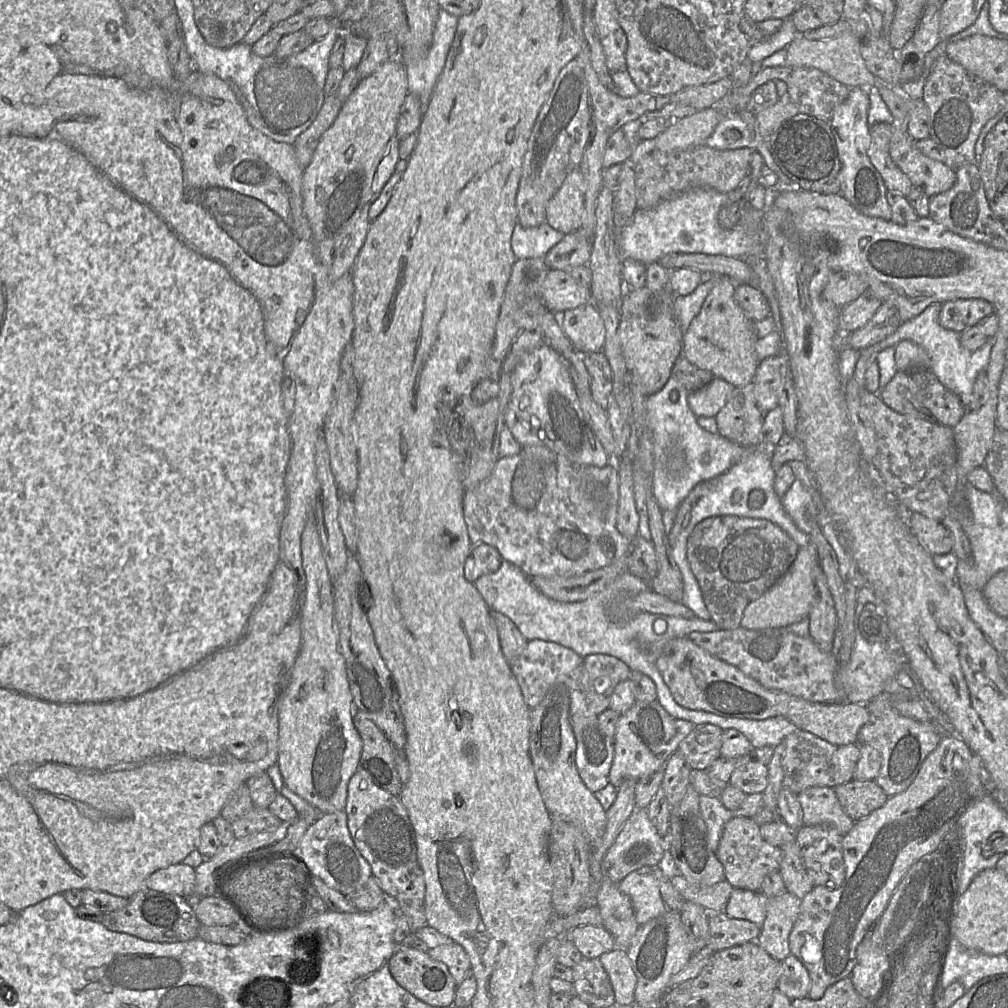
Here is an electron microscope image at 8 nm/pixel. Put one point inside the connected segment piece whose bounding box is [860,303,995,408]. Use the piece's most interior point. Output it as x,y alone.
956,368

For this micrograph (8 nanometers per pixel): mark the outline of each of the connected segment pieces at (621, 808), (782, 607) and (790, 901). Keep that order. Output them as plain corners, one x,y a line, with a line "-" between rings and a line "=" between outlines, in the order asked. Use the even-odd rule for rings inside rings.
636,781
624,782
617,789
617,796
609,810
606,811
607,823
604,834
604,847
606,851
614,843
623,829
625,823
636,808
635,803
=
809,542
806,546
800,547
795,561
787,572
769,590
745,608
740,626
750,630
782,628
807,617
814,599
814,571
819,563
814,544
=
790,892
768,898
766,916
757,939
772,958
783,962
789,956
789,935
799,916
801,899

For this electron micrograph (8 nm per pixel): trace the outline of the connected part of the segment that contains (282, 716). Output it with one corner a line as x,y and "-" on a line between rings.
310,517
301,537
302,565
306,591
301,615
301,647
279,700
277,766
284,785
315,807
321,814
342,811
348,782
359,769
362,739
353,723
353,698
347,680
345,659
340,652
334,610
334,587
330,579
315,517

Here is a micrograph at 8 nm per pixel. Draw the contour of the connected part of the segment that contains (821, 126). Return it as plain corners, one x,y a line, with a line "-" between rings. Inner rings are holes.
798,113
783,123
768,142
774,162
800,190
821,195
840,194
840,161
830,122

